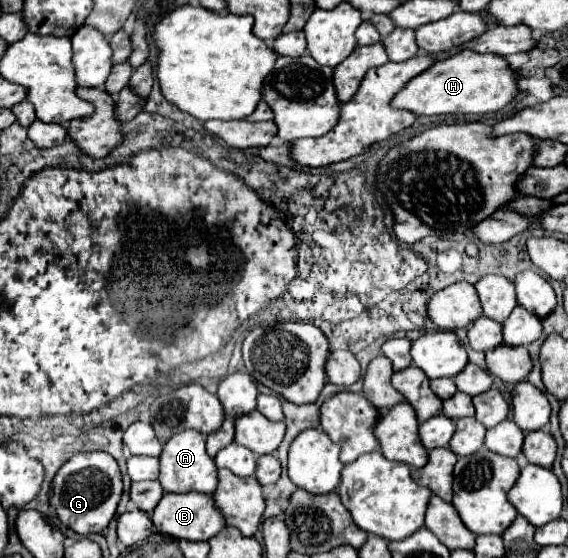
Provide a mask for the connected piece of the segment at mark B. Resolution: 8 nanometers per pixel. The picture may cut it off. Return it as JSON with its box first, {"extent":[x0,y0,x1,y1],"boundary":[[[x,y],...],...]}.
{"extent":[152,492,226,542],"boundary":[[[166,492],[158,502],[158,508],[154,508],[152,520],[154,520],[154,528],[160,534],[184,538],[190,542],[208,542],[226,526],[226,520],[220,508],[214,504],[212,494],[202,494],[202,492],[184,492],[184,494]]]}

